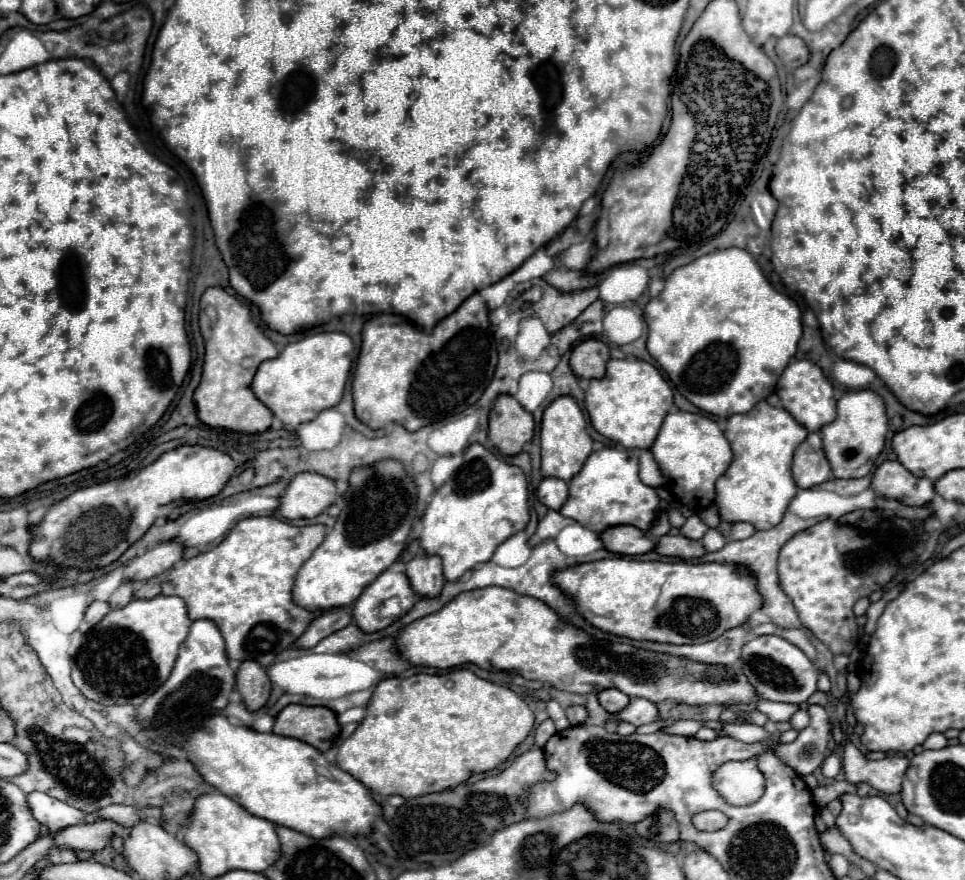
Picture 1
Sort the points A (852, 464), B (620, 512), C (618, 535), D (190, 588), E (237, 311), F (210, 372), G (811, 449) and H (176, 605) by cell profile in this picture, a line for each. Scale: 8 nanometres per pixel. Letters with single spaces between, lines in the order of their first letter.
A
B
C
D
E F
G
H

